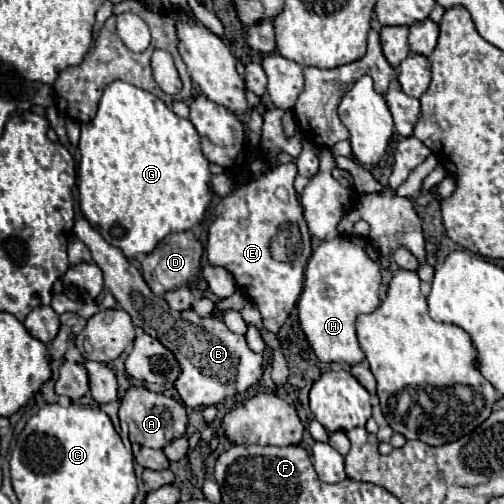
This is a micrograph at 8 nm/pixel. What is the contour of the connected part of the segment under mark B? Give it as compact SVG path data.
M85 218L75 220L73 232L89 246L93 262L97 262L97 266L103 270L105 288L115 296L117 304L131 316L133 324L143 328L155 340L159 340L177 358L181 372L175 380L175 388L185 406L215 406L225 398L245 394L253 384L259 384L263 380L263 356L249 350L245 338L241 334L231 332L219 314L213 312L209 316L199 316L193 308L183 312L171 310L161 296L155 296L149 290L141 272L121 254L121 250L109 246L101 238L101 234L97 234L97 230L93 230L89 222L85 222Z

